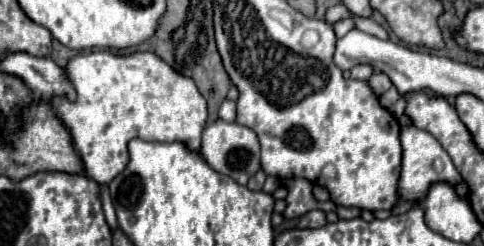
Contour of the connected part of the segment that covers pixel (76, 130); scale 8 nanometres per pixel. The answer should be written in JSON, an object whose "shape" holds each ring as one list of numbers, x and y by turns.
{"shape":[[94,51,94,53,88,53,88,55,76,55,72,57,66,67,64,67,64,77,72,83,72,87,76,89,76,99,74,101,68,101,66,97,58,97,58,95,52,95,46,99,46,103,54,109,56,117,60,119,60,123,68,129,70,137,72,137,72,145,78,153,78,157,82,159,82,167,84,167,84,175,94,179,96,183,110,183,124,167,126,167,126,161,128,161,128,141,134,139,134,137,140,137,144,141,182,141,186,143,190,149,198,151,198,141,200,141,200,135,202,135,202,129,204,129,204,123,206,123,206,117,208,117,208,109,206,109,206,99,200,95,196,83,190,79,190,77,182,77,180,73,176,73,174,69,170,69,170,65,166,65,158,55,154,53,134,53,134,55,114,55,110,51]]}

